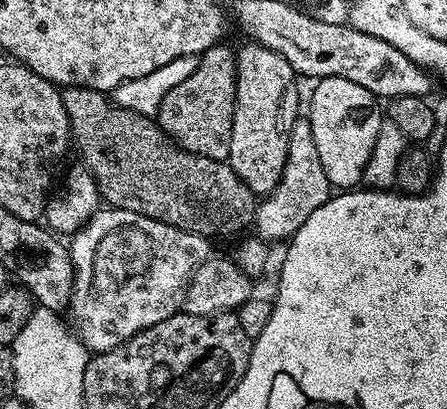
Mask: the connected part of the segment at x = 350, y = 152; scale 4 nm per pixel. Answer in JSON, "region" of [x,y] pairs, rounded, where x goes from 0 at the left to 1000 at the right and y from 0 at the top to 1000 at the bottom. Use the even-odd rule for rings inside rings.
{"region":[[[720,191],[700,210],[707,213],[698,220],[698,242],[685,249],[685,286],[702,323],[702,355],[716,399],[740,457],[790,462],[812,443],[837,342],[846,342],[846,323],[855,313],[855,269],[841,262],[846,242],[810,215],[810,205],[792,205],[792,196]]]}

